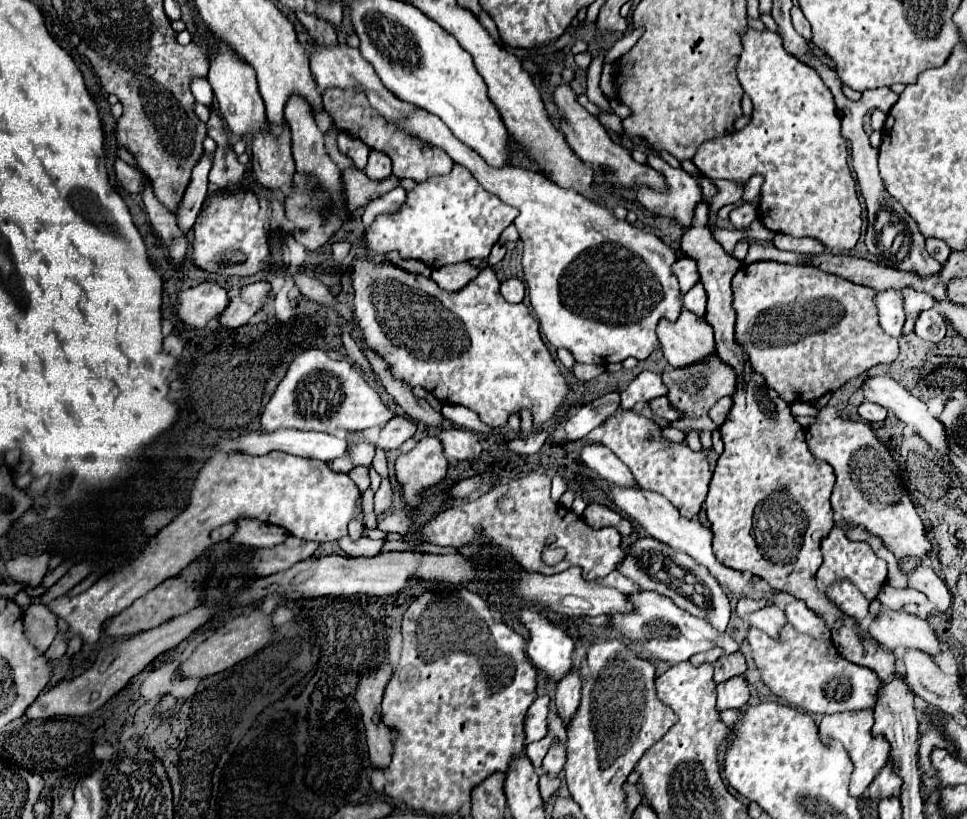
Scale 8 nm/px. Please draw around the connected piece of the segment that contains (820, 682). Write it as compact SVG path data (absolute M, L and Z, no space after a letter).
M786 624L778 640L770 640L768 634L752 627L747 639L762 682L770 688L772 694L784 698L792 706L820 716L874 710L880 688L884 684L882 678L878 678L876 672L866 670L864 666L842 658L832 640L814 640L806 634L798 634L792 630L790 624Z

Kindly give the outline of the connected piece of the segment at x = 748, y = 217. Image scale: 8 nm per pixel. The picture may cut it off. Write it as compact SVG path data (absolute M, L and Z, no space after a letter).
M743 203L736 206L729 215L731 222L752 222L757 217L757 208L750 203Z

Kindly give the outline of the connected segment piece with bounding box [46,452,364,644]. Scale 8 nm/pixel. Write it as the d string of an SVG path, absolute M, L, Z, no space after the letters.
M218 452L208 458L198 472L186 510L160 530L138 560L120 572L100 578L86 592L74 598L60 596L46 606L50 606L68 624L68 630L60 634L64 642L80 636L82 642L94 644L100 638L100 628L108 618L120 614L136 598L144 596L166 578L176 576L196 556L208 550L214 544L210 539L210 532L214 528L246 516L284 526L290 534L304 540L330 542L348 536L346 528L350 520L364 520L358 502L358 486L346 474L334 472L328 462L292 456L286 452L268 452L266 456L250 456L242 452L232 452L226 456Z

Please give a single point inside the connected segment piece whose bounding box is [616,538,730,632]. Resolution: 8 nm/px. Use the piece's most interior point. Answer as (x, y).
(652, 565)

